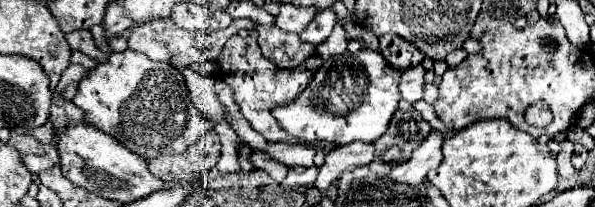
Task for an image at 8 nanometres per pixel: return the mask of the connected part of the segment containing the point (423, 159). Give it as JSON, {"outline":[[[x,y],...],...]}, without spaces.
{"outline":[[[432,131],[418,149],[414,149],[412,157],[404,163],[398,163],[392,173],[390,173],[390,179],[396,181],[396,183],[406,183],[410,187],[418,187],[424,179],[426,179],[426,173],[434,167],[440,165],[442,161],[442,139],[444,135],[440,131]]]}

